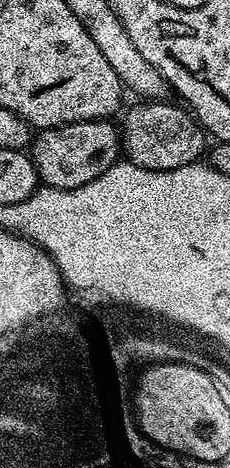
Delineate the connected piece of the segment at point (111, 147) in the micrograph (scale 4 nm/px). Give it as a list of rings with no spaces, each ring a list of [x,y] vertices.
[[[114,120],[74,121],[68,125],[58,125],[52,129],[41,129],[34,134],[29,146],[29,156],[37,171],[40,182],[48,189],[76,189],[93,183],[97,175],[105,175],[121,157],[121,129]]]

